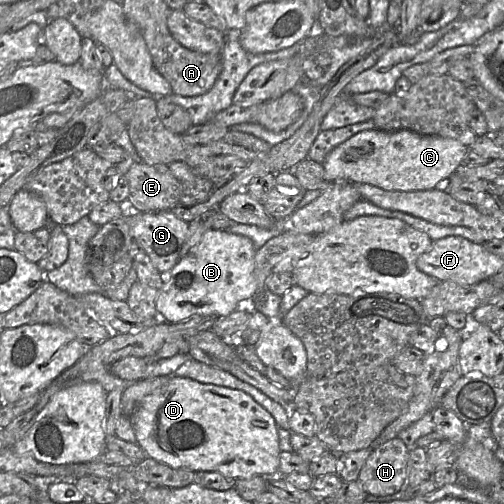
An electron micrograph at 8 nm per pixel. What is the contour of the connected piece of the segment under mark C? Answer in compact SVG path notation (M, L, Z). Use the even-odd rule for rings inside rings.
M378 129L358 132L335 147L322 163L325 178L371 184L385 190L419 191L440 187L461 166L469 151L459 141L422 135L410 130L385 132Z

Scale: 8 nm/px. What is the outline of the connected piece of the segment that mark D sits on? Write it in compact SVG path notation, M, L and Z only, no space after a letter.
M172 375L164 386L142 400L132 415L132 425L137 443L147 456L173 468L214 471L233 479L280 473L278 425L267 409L242 390Z

